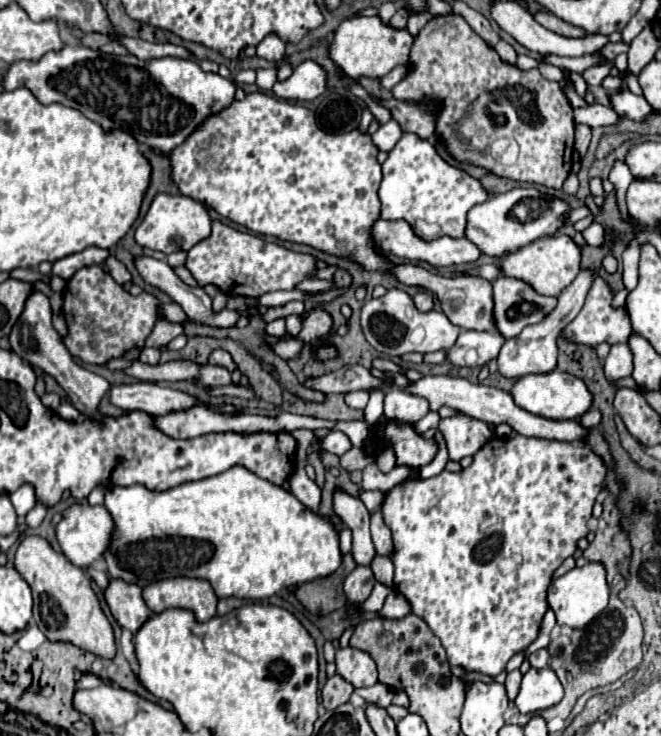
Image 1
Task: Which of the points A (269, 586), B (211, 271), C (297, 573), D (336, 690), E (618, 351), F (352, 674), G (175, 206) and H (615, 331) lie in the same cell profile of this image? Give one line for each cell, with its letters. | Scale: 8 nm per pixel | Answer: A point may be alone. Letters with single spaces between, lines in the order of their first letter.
A C
B
D
E
F
G
H

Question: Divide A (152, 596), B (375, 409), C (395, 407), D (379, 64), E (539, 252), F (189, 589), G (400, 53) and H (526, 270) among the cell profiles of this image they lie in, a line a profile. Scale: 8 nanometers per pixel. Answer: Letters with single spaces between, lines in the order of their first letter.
A F
B
C
D G
E H

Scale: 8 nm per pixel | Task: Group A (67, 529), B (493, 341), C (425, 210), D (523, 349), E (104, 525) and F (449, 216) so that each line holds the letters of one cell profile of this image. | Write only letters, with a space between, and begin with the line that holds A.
A E
B
C F
D

